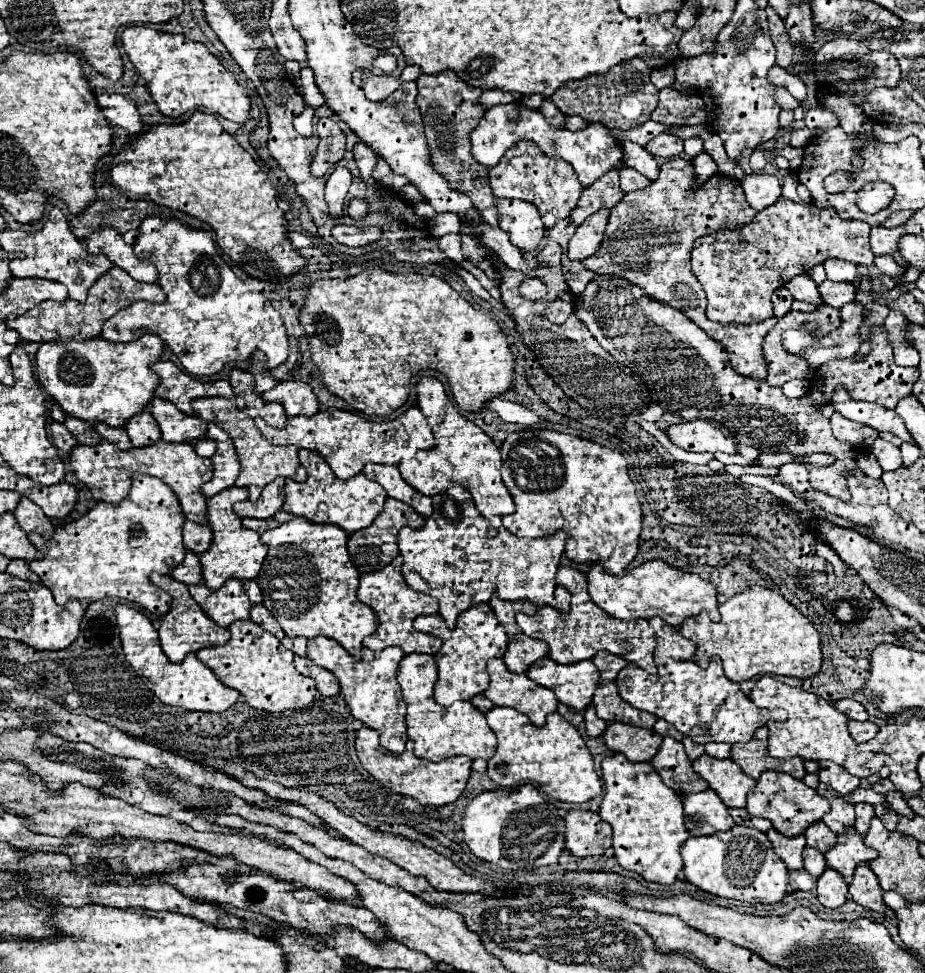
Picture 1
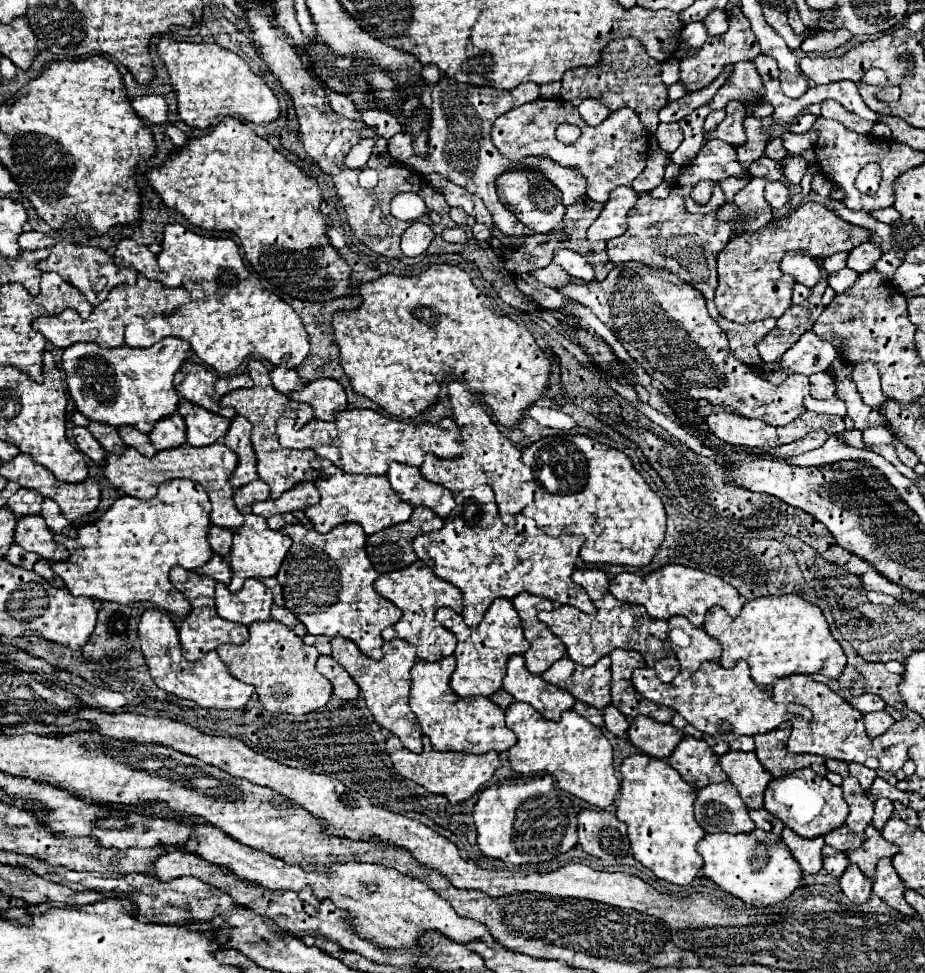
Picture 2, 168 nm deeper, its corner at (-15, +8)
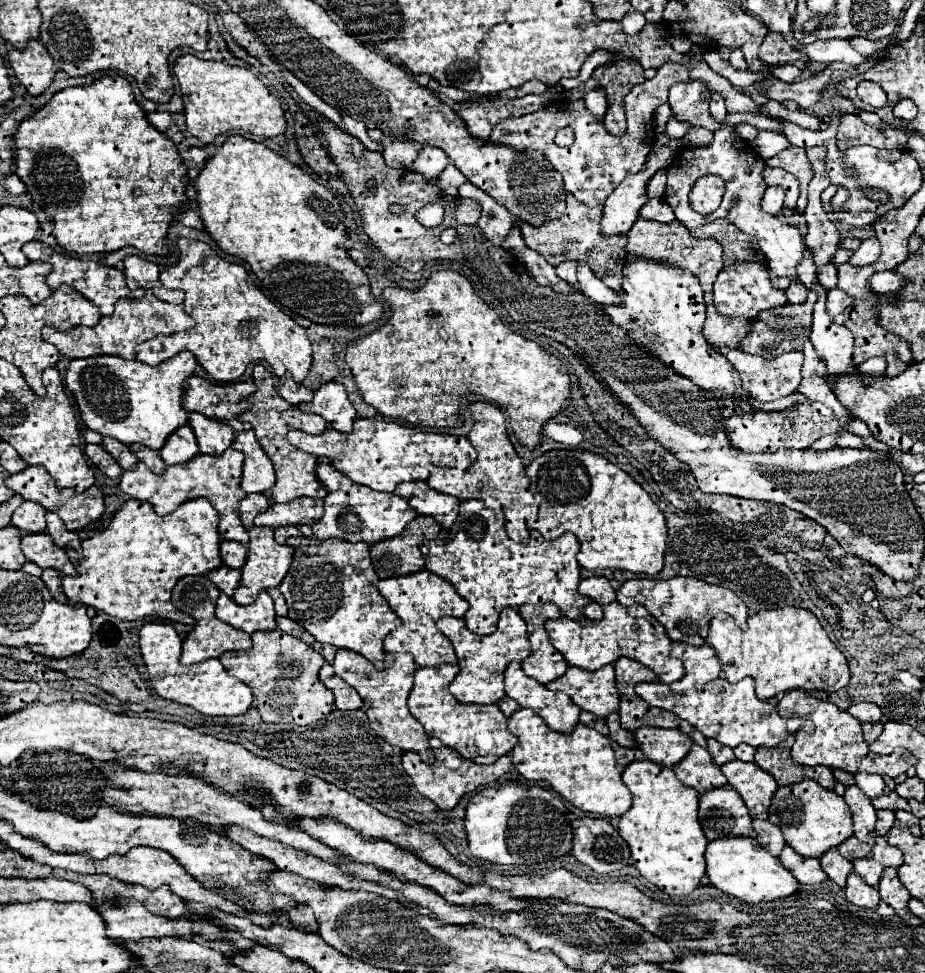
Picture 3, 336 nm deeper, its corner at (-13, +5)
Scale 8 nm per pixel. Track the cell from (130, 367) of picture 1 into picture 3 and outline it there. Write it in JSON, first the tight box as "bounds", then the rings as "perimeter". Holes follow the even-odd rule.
{"bounds":[66,351,196,451],"perimeter":[[[182,351],[170,361],[150,367],[138,359],[122,359],[114,355],[88,357],[72,361],[66,371],[66,387],[76,399],[84,425],[104,437],[118,439],[124,445],[140,443],[160,451],[166,439],[180,427],[188,425],[188,413],[182,407],[184,381],[192,377],[196,357]]]}

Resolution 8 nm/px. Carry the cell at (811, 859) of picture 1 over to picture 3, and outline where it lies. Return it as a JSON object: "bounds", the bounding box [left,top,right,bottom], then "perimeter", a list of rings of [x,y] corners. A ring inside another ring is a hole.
{"bounds":[820,849,852,887],"perimeter":[[[830,849],[822,855],[820,859],[822,869],[826,871],[826,875],[838,885],[838,887],[846,887],[846,877],[852,873],[852,863],[846,861],[836,849]]]}

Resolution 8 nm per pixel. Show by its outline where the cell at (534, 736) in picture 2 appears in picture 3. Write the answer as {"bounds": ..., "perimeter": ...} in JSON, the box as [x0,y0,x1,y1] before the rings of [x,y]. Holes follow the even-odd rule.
{"bounds":[508,709,632,817],"perimeter":[[[518,709],[508,721],[508,729],[518,737],[512,761],[524,779],[544,781],[574,807],[600,817],[622,817],[632,807],[632,795],[620,779],[614,749],[606,735],[586,725],[578,725],[572,735],[556,733],[532,709]]]}

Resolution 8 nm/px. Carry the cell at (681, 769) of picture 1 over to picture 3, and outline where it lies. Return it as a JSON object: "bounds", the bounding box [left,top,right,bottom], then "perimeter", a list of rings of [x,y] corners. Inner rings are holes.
{"bounds":[672,745,728,793],"perimeter":[[[694,745],[690,753],[672,769],[684,785],[690,785],[698,793],[706,793],[710,789],[718,789],[728,783],[720,767],[712,761],[708,749],[700,745]]]}

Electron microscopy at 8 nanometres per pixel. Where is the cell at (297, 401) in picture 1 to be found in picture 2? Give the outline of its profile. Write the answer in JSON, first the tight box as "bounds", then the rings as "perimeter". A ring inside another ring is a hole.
{"bounds":[290,378,346,420],"perimeter":[[[320,378],[304,384],[302,390],[290,392],[290,400],[296,402],[306,402],[312,406],[314,416],[318,420],[332,420],[334,412],[346,408],[346,394],[340,382],[332,378]]]}

